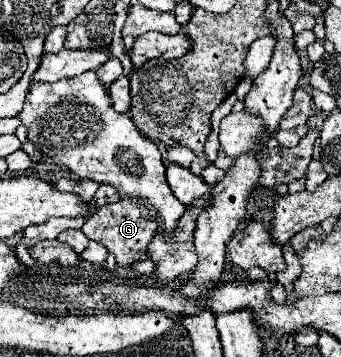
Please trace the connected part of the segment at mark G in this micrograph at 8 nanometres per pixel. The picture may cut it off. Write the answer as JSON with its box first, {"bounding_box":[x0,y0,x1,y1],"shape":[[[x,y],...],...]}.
{"bounding_box":[82,197,158,267],"shape":[[[122,197],[120,203],[100,207],[82,227],[82,231],[88,239],[106,245],[108,251],[116,255],[116,263],[120,267],[144,261],[148,257],[148,243],[156,235],[156,229],[158,229],[158,217],[156,217],[154,209],[150,209],[150,205],[144,201],[128,199],[128,197]]]}

